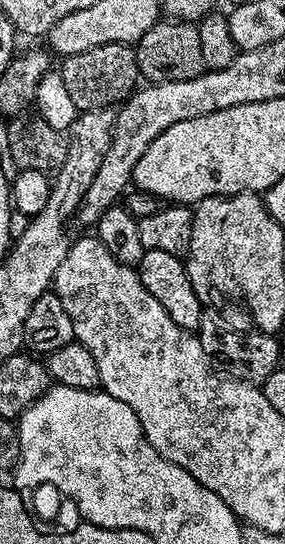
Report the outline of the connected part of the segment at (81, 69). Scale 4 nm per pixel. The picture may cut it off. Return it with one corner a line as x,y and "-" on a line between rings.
108,43
92,47
89,51
80,51
80,55
65,58
61,64
64,87
79,111
117,106
135,92
140,81
137,52
131,46
120,43

